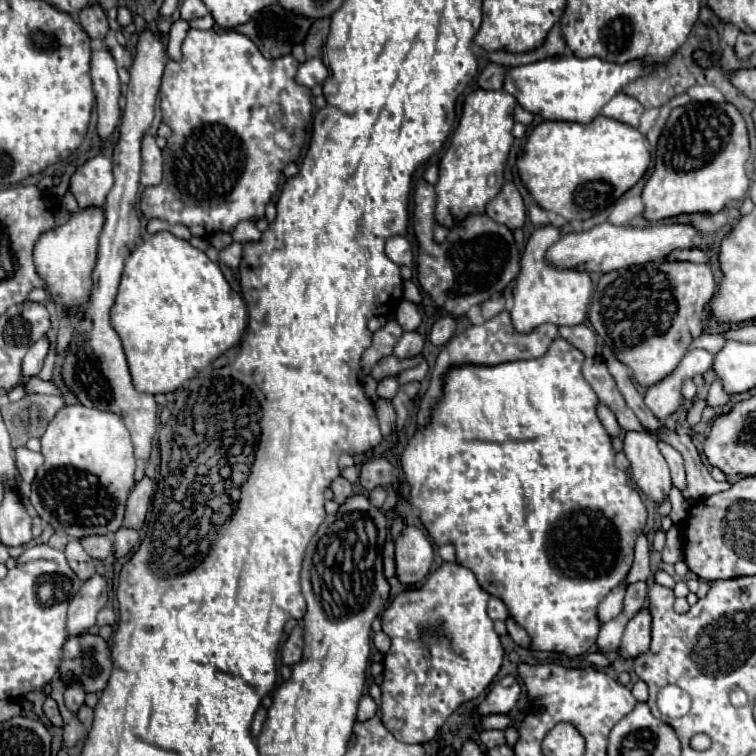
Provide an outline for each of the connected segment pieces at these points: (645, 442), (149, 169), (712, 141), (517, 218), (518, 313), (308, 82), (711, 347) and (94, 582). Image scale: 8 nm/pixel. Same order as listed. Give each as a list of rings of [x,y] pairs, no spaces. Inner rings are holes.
[[[626,431],[624,435],[624,455],[630,461],[630,473],[636,485],[656,503],[668,497],[672,487],[668,465],[658,451],[656,441],[644,431]]]
[[[146,133],[142,137],[142,187],[154,187],[162,183],[162,151],[156,145],[154,135]]]
[[[688,103],[684,107],[672,109],[662,129],[662,135],[658,139],[654,171],[642,189],[642,203],[644,203],[642,217],[648,221],[662,221],[662,219],[678,217],[684,213],[686,215],[690,213],[714,215],[720,209],[724,209],[726,203],[744,199],[748,185],[750,185],[746,171],[744,171],[748,157],[750,157],[750,145],[748,145],[746,123],[734,105],[730,103]]]
[[[506,183],[502,187],[502,191],[498,193],[498,197],[488,203],[486,215],[492,221],[496,221],[496,223],[506,225],[510,231],[516,231],[516,229],[524,227],[526,211],[524,211],[522,197],[520,197],[518,189],[514,187],[514,183]]]
[[[548,225],[540,227],[532,233],[532,237],[526,243],[524,255],[522,255],[522,271],[514,285],[514,307],[510,311],[512,325],[518,333],[530,333],[542,323],[554,323],[558,327],[574,327],[580,325],[586,319],[588,301],[592,295],[592,281],[588,273],[580,271],[558,271],[552,265],[544,261],[546,249],[556,243],[560,237],[560,229]]]
[[[314,57],[314,59],[308,59],[306,63],[302,63],[298,67],[296,83],[304,85],[304,87],[314,87],[318,83],[324,83],[326,77],[328,77],[328,69],[324,67],[320,57]]]
[[[702,335],[702,337],[698,337],[698,339],[694,339],[692,343],[690,343],[690,351],[692,349],[706,349],[706,351],[710,351],[710,353],[718,353],[718,349],[722,347],[722,337],[720,335]]]
[[[92,575],[88,581],[84,581],[68,609],[66,621],[68,635],[80,635],[86,633],[90,627],[94,627],[96,613],[106,605],[106,601],[108,601],[108,585],[102,575]]]

